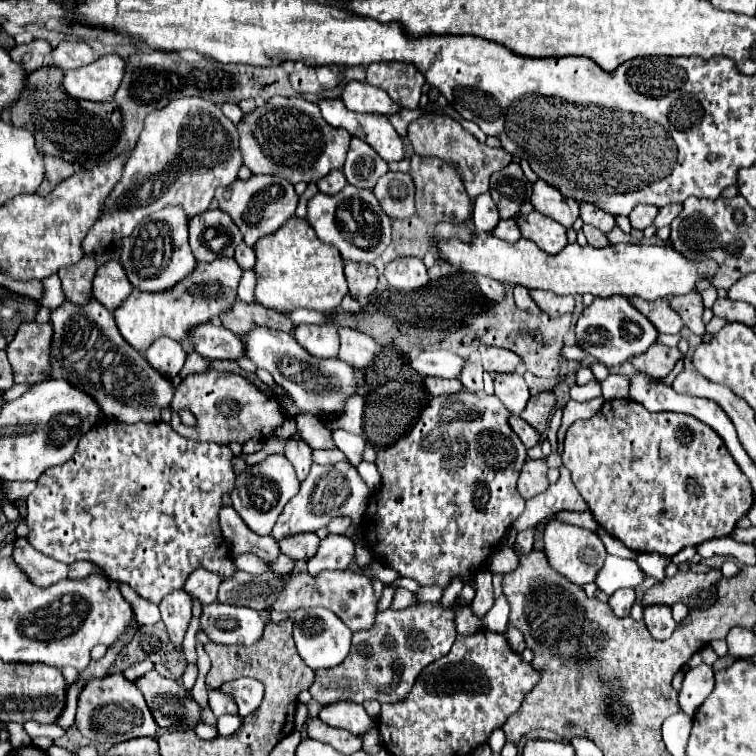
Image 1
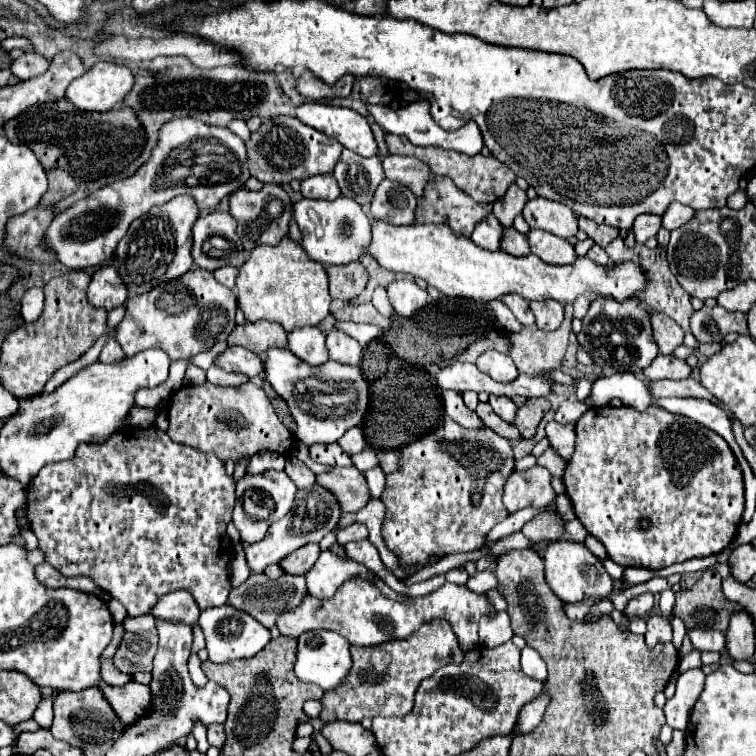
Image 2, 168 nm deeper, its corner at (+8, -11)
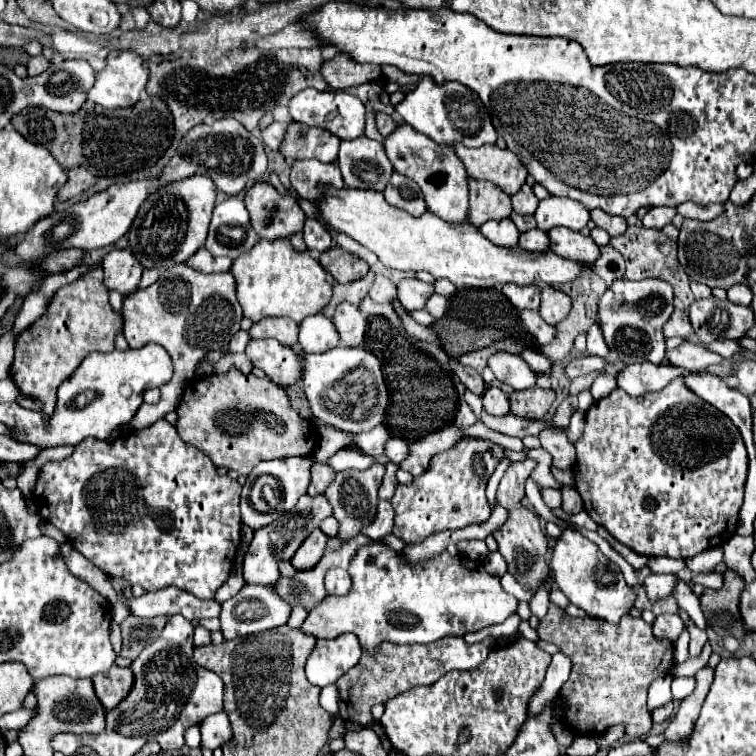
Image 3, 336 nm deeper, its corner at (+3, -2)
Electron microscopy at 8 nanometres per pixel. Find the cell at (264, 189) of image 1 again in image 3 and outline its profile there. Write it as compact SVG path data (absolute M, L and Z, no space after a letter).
M254 183L248 189L244 203L260 239L286 239L302 231L306 215L296 197L294 191L290 191L290 195L280 195L268 183Z

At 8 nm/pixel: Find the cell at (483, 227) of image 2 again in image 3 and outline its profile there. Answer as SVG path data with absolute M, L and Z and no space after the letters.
M502 219L502 221L486 221L480 227L480 233L490 239L492 243L500 247L514 247L518 245L518 235L520 231L512 223L512 219Z

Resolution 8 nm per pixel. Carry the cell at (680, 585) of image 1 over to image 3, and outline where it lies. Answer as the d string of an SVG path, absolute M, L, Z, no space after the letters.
M728 569L724 573L724 587L720 591L706 589L704 595L700 597L704 617L708 619L710 629L718 637L732 635L738 641L744 641L746 627L738 609L742 591L744 591L744 579Z

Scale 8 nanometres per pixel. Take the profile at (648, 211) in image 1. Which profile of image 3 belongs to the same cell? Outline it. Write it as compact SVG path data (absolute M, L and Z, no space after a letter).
M652 207L652 209L644 215L642 223L644 223L644 227L648 227L648 229L662 229L664 225L672 223L674 215L676 215L676 209L670 209L670 207Z

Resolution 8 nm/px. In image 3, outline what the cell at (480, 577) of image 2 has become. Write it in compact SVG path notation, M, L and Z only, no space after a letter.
M496 551L496 553L490 553L484 561L484 567L488 569L488 573L496 575L496 577L502 577L506 573L506 561L502 559L502 555Z

